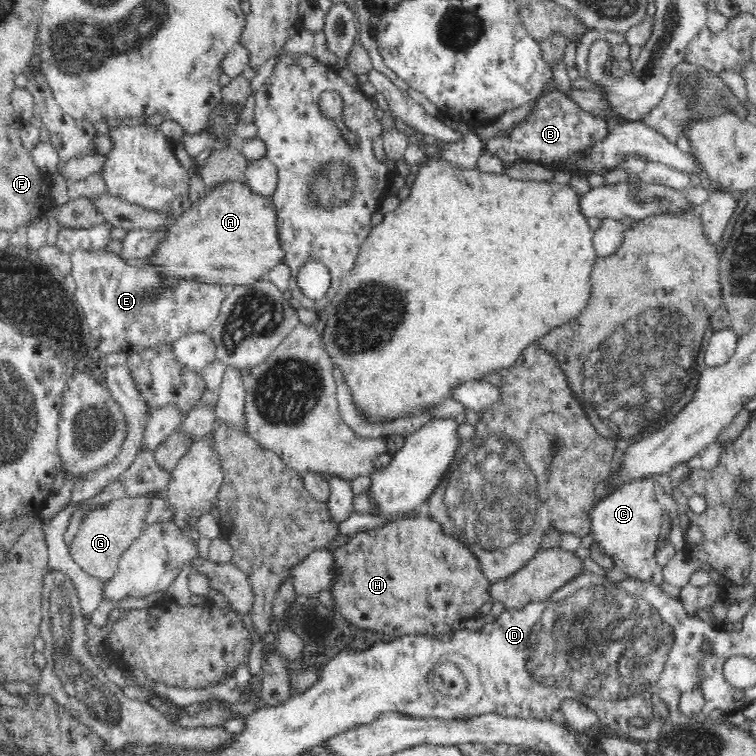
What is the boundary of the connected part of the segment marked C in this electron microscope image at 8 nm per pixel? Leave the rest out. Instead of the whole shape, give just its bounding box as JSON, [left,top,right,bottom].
[589,478,670,585]

